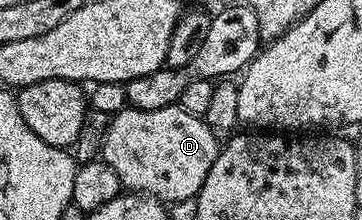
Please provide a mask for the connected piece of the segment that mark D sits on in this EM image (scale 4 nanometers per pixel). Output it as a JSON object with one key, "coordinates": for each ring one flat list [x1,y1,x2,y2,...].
{"coordinates":[[181,104,159,109,122,107,118,114,111,116,100,157,116,171,123,190,145,193,163,203,190,203,197,197,204,179,208,179,219,148,219,134,212,131,206,118,192,115]]}

